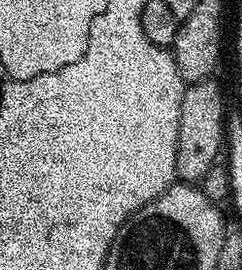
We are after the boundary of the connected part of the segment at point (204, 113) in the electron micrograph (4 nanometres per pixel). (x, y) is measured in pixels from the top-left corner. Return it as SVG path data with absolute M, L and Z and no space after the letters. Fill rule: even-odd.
M209 77L185 86L178 125L178 145L176 146L176 178L193 185L206 177L211 167L217 166L219 157L226 147L226 110L224 111L224 91Z

